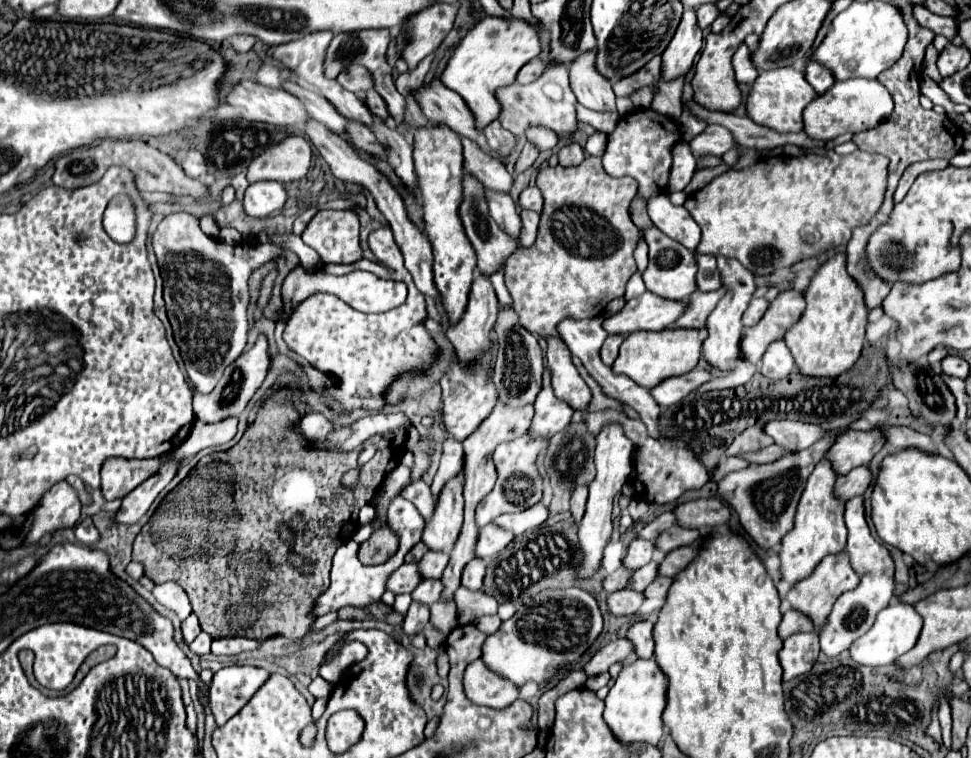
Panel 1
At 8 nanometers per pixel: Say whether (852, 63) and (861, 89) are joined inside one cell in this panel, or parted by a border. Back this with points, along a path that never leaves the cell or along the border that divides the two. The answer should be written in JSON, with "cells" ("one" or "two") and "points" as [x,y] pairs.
{"cells":"two","points":[[836,80],[844,81],[851,80],[852,78],[857,77],[866,77],[868,80],[875,80],[877,78]]}

